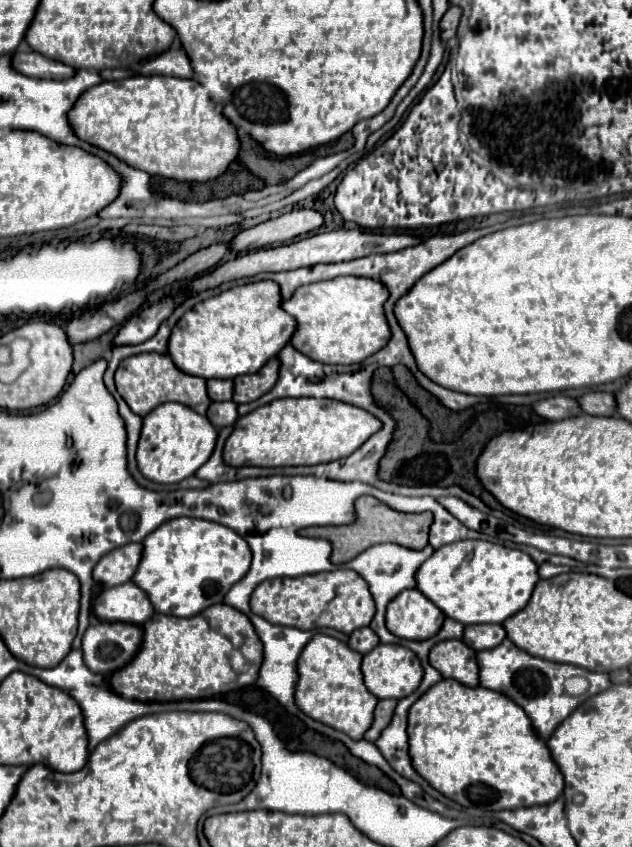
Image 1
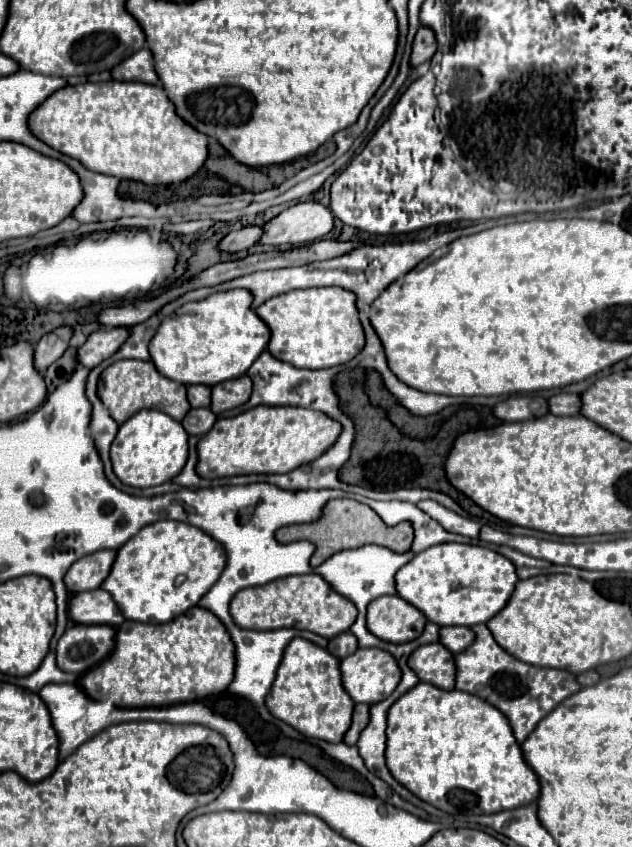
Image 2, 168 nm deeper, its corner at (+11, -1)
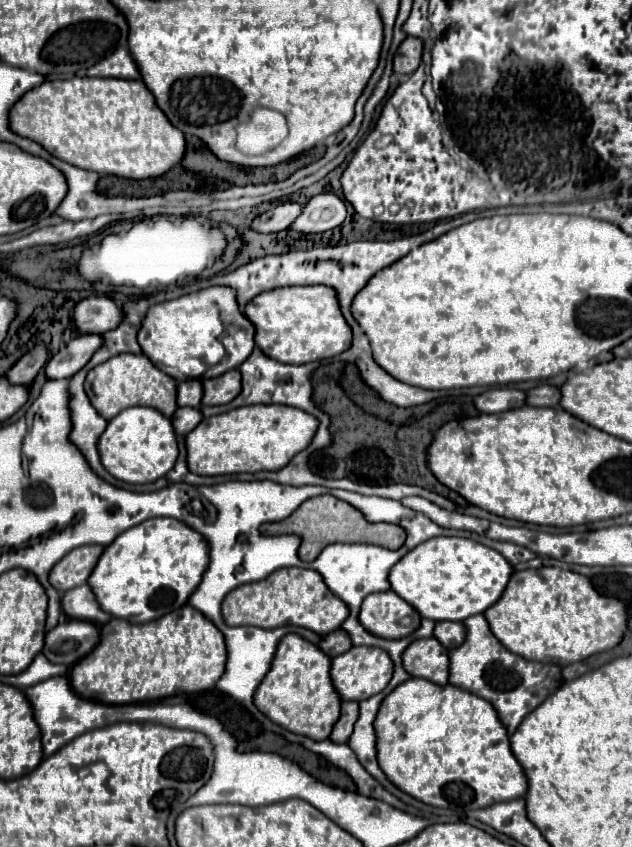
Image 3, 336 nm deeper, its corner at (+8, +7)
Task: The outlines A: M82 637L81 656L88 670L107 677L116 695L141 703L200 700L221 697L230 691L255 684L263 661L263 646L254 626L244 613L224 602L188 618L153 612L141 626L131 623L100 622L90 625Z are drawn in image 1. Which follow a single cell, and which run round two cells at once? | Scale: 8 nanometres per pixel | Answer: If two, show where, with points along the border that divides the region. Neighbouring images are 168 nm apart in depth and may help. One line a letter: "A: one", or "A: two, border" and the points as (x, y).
A: two, border (141, 626), (140, 644), (135, 653), (127, 663), (114, 670), (107, 677)

